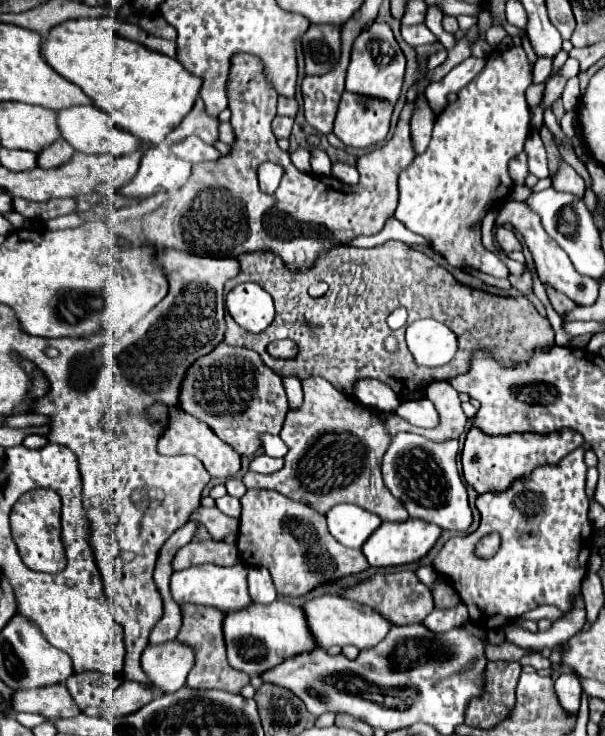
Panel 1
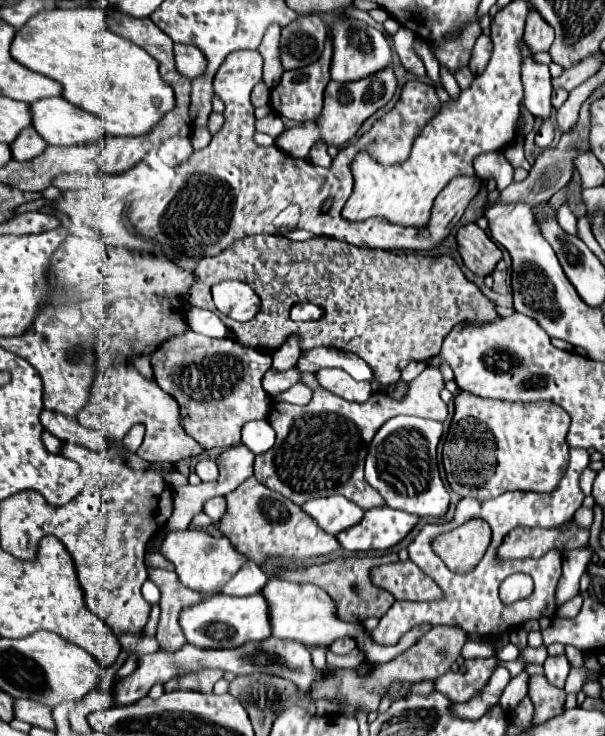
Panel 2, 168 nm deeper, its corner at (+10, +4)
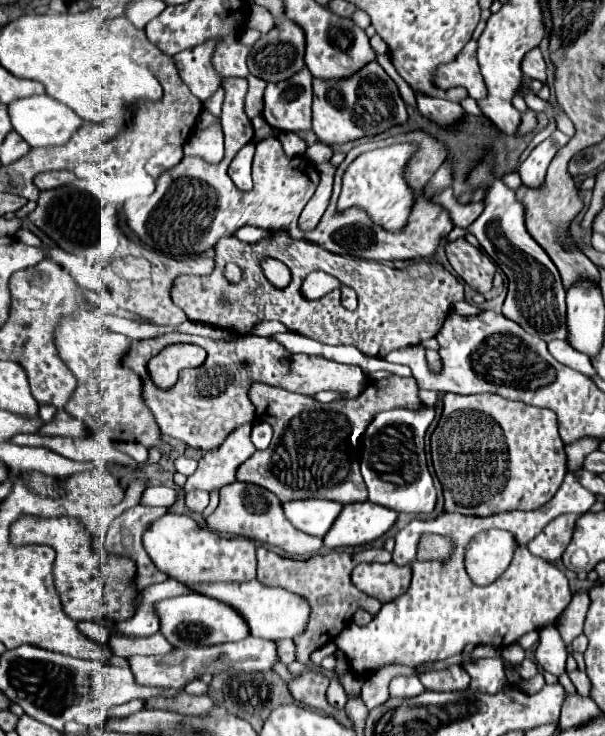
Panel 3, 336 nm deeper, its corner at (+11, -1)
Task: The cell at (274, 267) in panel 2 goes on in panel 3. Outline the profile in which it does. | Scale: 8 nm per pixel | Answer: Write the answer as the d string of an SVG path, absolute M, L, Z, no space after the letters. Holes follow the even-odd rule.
M273 232L269 240L247 244L237 238L223 238L215 246L215 270L209 276L179 276L173 284L171 298L187 314L189 320L229 328L235 334L247 336L261 320L279 320L297 334L315 338L323 344L351 344L363 354L385 358L391 350L417 346L423 340L435 338L453 302L465 300L463 284L445 270L439 262L419 260L409 268L391 268L381 262L339 256L305 240L295 240L285 232ZM277 258L291 270L291 282L285 288L275 288L261 272L261 260ZM235 262L243 276L233 284L225 278L225 264ZM313 270L325 270L353 288L359 298L357 310L341 306L341 290L333 290L319 300L307 300L301 294L301 282ZM229 298L229 302L225 302ZM225 302L225 304L219 304Z

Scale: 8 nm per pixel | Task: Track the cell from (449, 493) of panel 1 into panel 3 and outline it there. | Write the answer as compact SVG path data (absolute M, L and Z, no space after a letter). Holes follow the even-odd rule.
M425 406L421 412L381 412L373 424L369 424L361 446L361 474L369 488L371 502L409 514L431 514L435 510L437 492L425 458L425 432L433 420L435 410Z

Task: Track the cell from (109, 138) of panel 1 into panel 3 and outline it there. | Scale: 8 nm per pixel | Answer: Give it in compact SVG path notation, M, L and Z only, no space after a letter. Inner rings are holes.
M47 94L15 100L13 104L9 104L9 116L11 116L13 130L19 132L23 136L23 140L31 148L45 148L45 146L67 144L71 140L71 136L83 126L83 120L71 108L67 108L65 104L53 100Z

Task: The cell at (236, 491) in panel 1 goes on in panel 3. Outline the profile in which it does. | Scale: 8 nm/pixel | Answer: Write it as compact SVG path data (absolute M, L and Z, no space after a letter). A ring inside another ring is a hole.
M181 456L181 458L175 460L175 468L177 468L177 472L181 472L181 474L185 474L185 476L191 476L191 474L197 470L197 460Z

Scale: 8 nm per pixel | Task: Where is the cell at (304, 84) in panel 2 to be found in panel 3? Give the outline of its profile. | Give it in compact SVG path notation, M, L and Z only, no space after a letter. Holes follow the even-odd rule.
M303 68L283 82L269 82L265 90L263 118L269 126L285 132L311 130L313 74Z

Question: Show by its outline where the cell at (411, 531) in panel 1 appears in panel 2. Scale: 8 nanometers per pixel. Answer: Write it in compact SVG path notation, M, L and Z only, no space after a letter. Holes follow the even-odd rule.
M382 505L364 511L362 523L356 523L352 529L348 527L348 531L338 533L336 539L348 551L382 551L400 543L416 523L416 515Z

